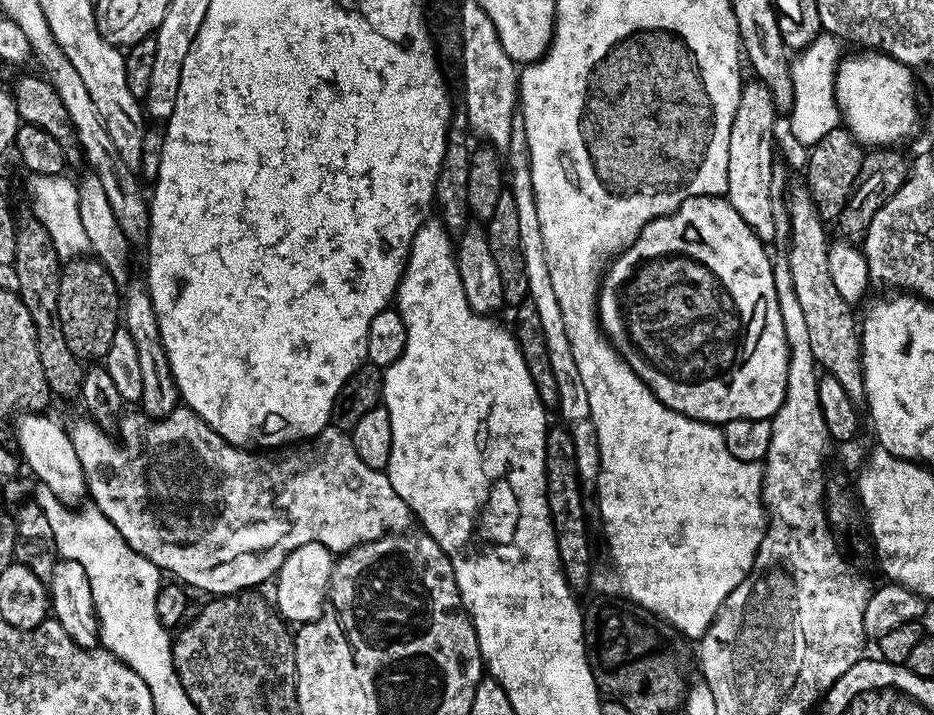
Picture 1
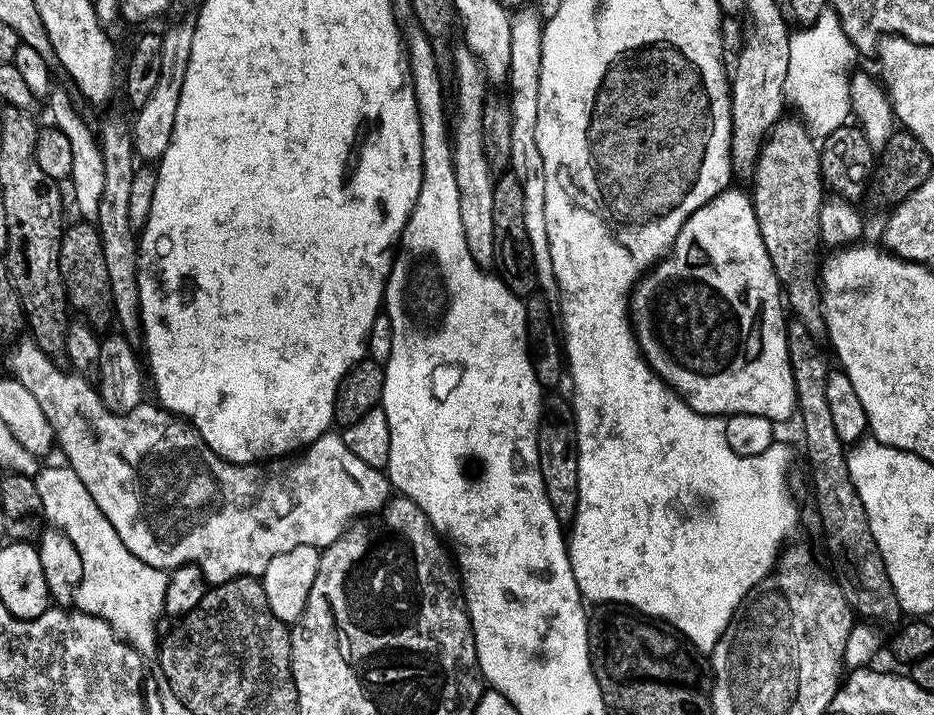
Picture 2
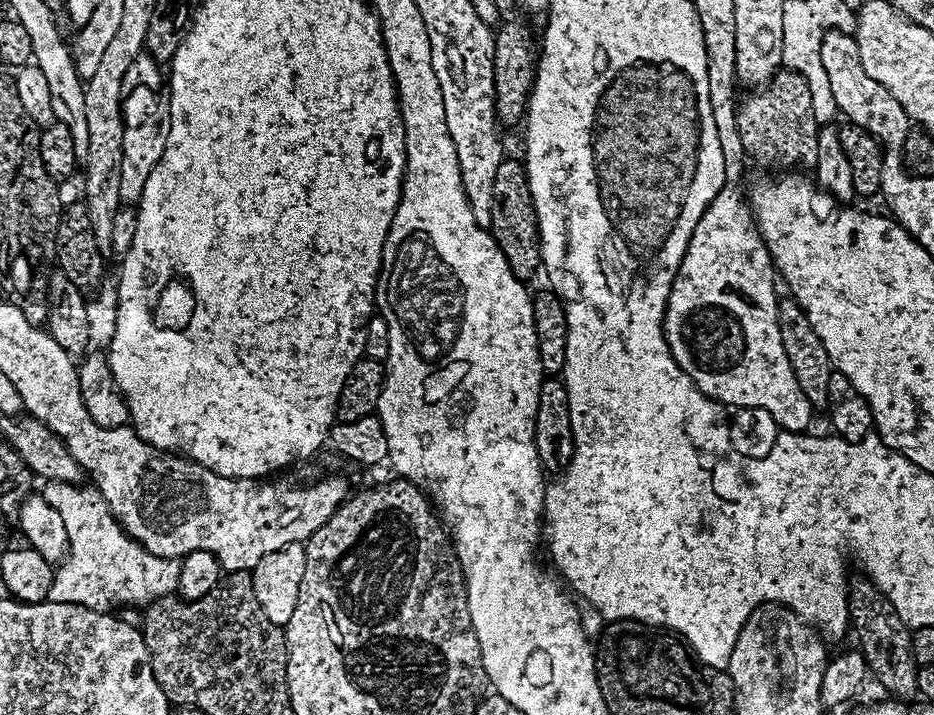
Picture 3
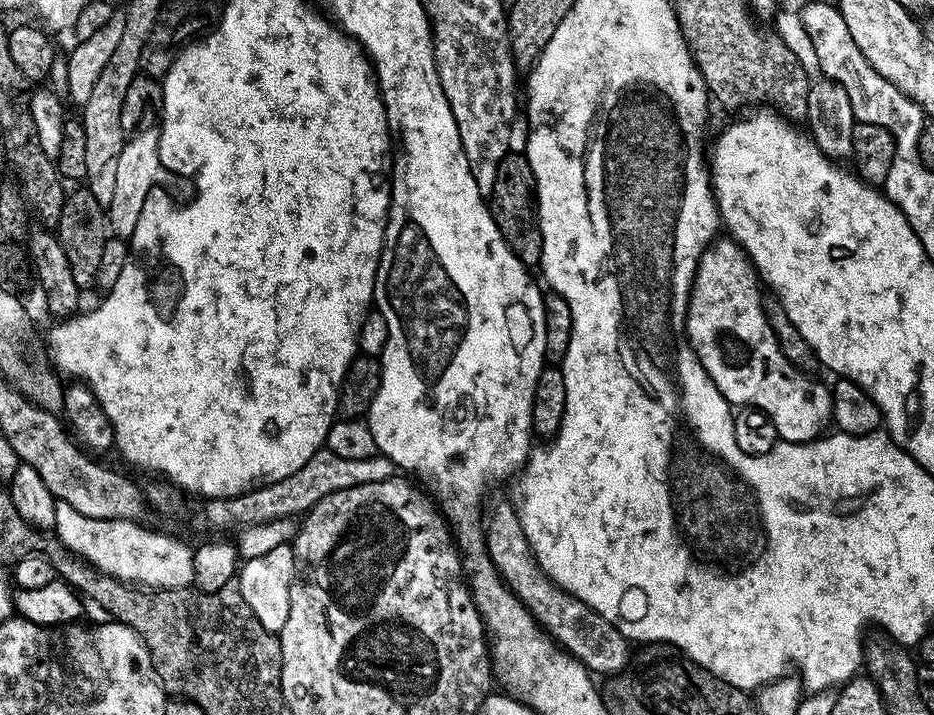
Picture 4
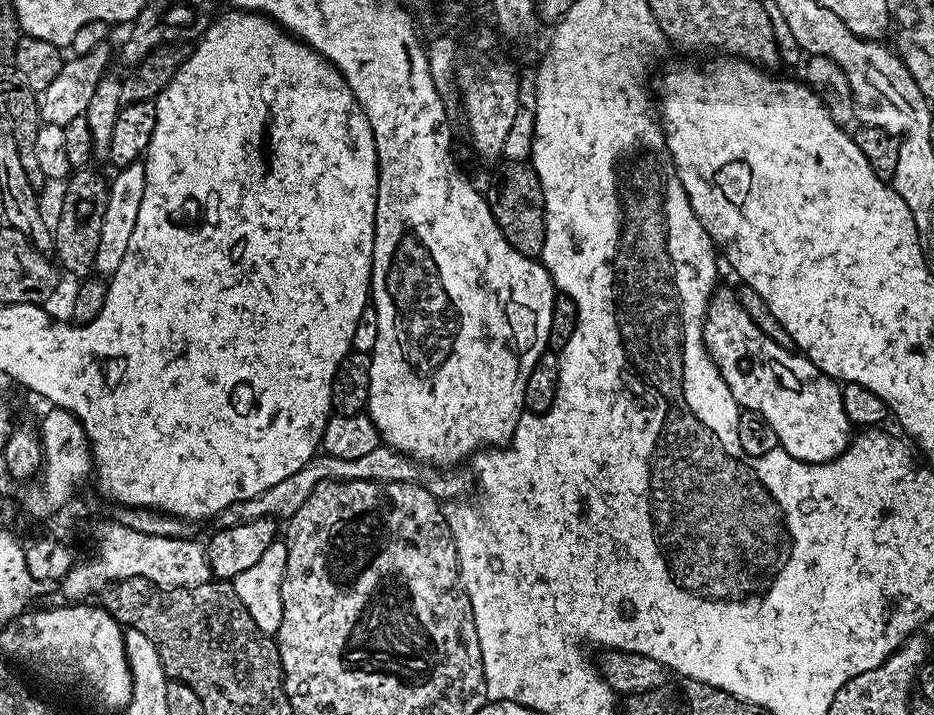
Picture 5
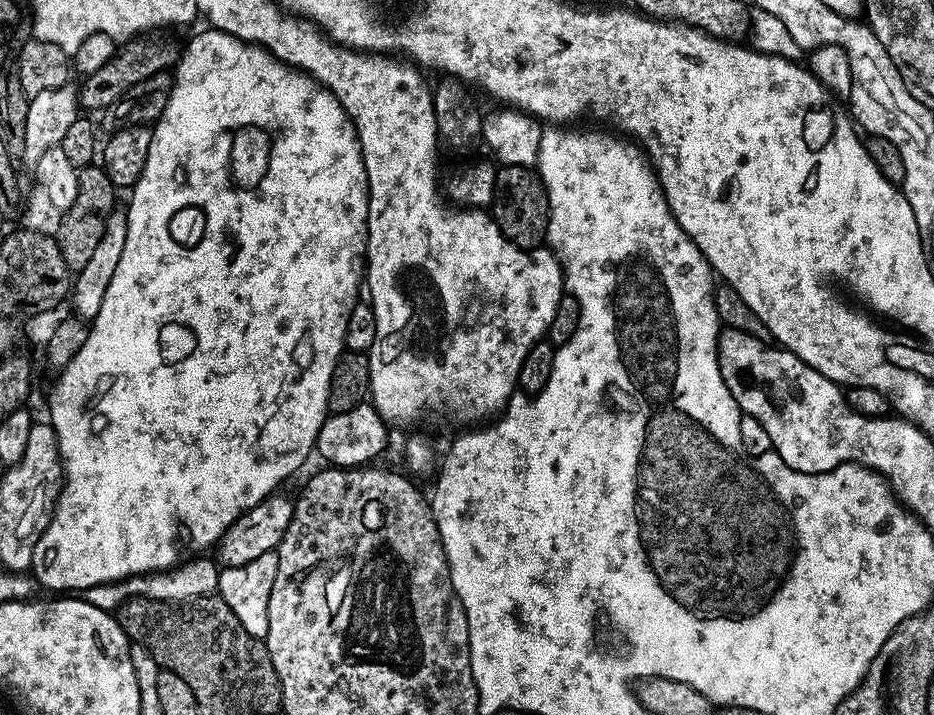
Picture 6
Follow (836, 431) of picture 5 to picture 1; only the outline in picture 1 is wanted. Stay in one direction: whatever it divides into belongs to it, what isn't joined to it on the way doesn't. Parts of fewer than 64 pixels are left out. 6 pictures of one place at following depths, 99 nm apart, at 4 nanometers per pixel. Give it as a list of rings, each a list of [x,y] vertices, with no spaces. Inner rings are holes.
[[[691,196],[688,200],[682,201],[682,203],[676,207],[675,212],[670,213],[669,216],[657,216],[656,219],[650,221],[645,228],[641,228],[635,240],[607,265],[600,282],[600,290],[596,294],[596,314],[600,322],[600,331],[608,337],[608,341],[612,343],[612,347],[615,348],[619,356],[628,363],[630,370],[634,370],[634,374],[638,374],[638,378],[642,378],[642,382],[646,382],[646,386],[650,386],[652,393],[654,393],[663,404],[670,406],[670,410],[678,410],[678,414],[686,414],[686,418],[701,420],[713,426],[723,426],[738,418],[771,420],[772,415],[778,410],[778,406],[782,406],[782,398],[786,396],[788,347],[786,346],[786,330],[782,330],[782,314],[778,310],[778,294],[774,290],[772,256],[770,252],[767,252],[764,248],[767,248],[765,241],[758,239],[758,237],[756,237],[756,231],[750,226],[746,226],[746,222],[742,222],[742,217],[738,214],[738,210],[734,210],[734,206],[730,206],[727,199],[719,196]]]

